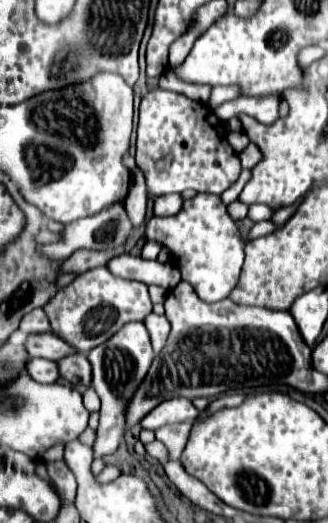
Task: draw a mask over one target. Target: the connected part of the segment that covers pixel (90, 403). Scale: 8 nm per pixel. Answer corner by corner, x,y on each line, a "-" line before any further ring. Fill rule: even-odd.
89,387
89,389
83,393
83,404
89,412
95,412
100,409
101,402
93,387

